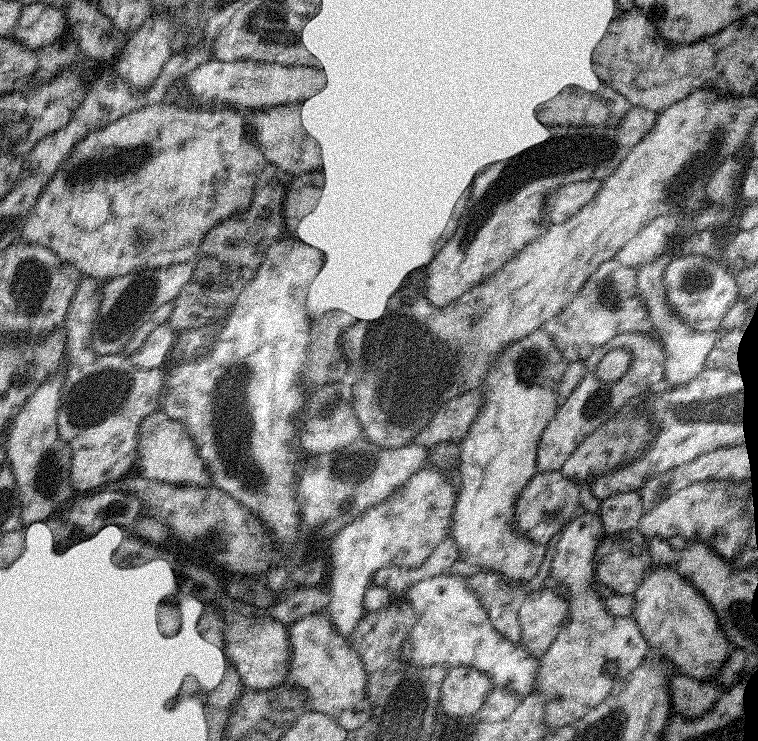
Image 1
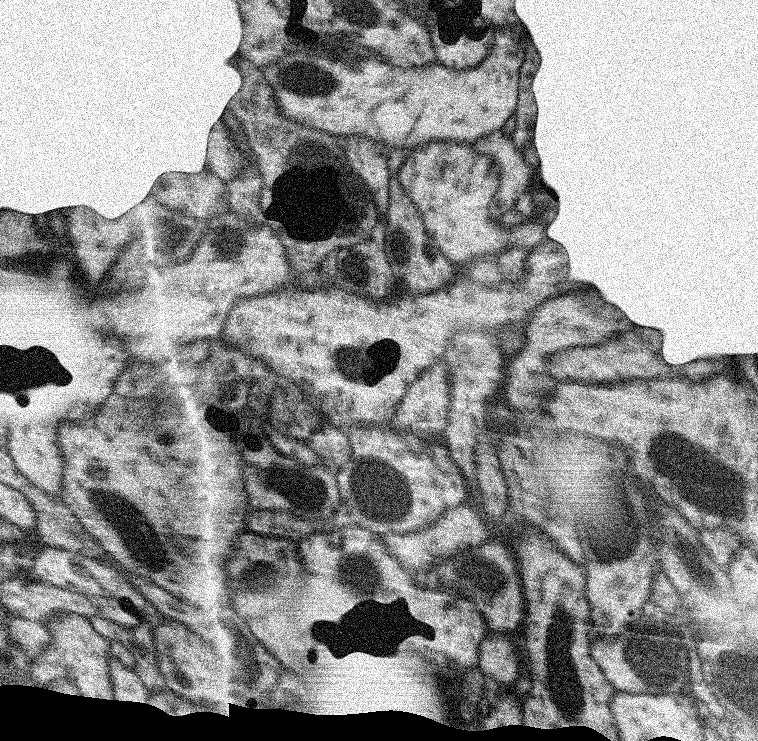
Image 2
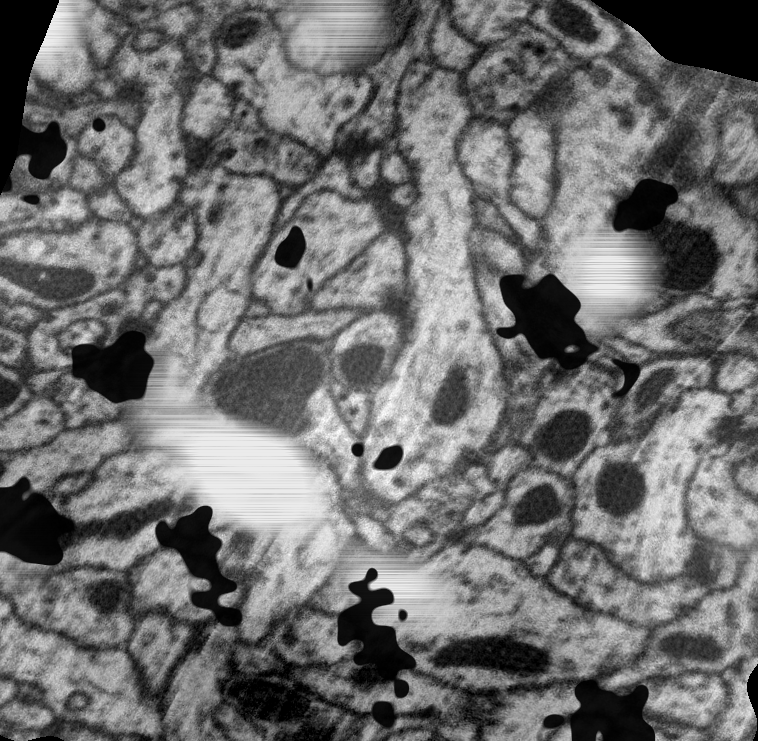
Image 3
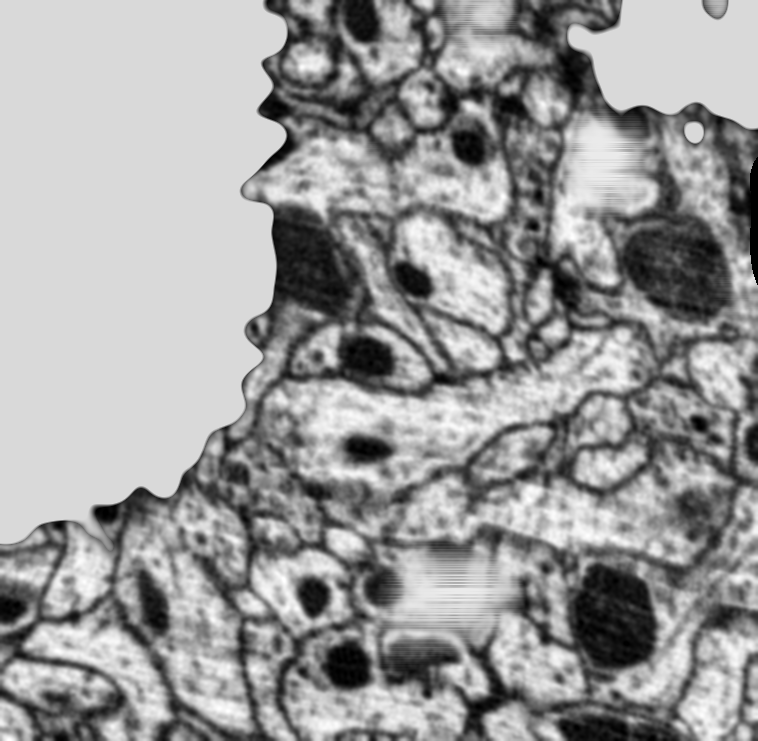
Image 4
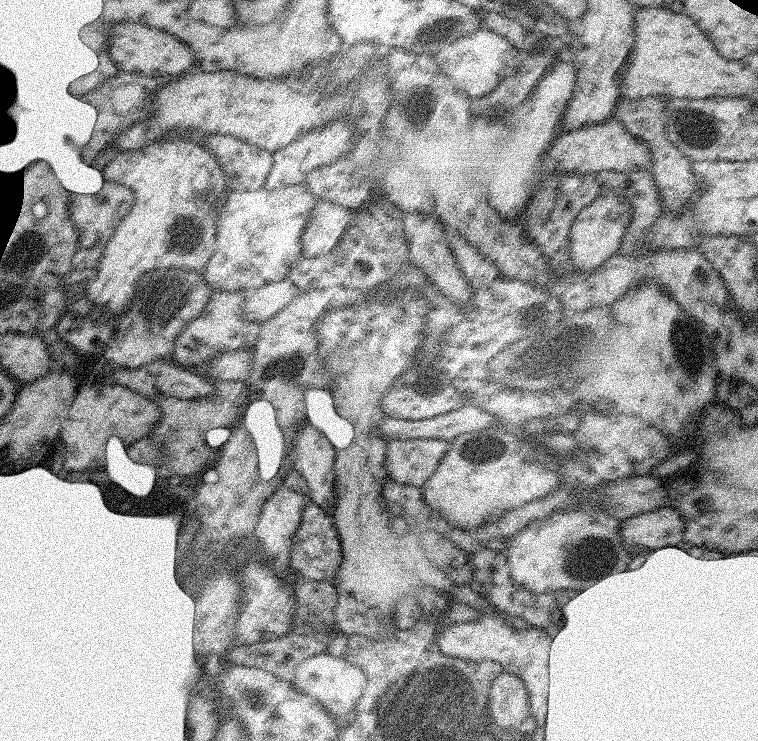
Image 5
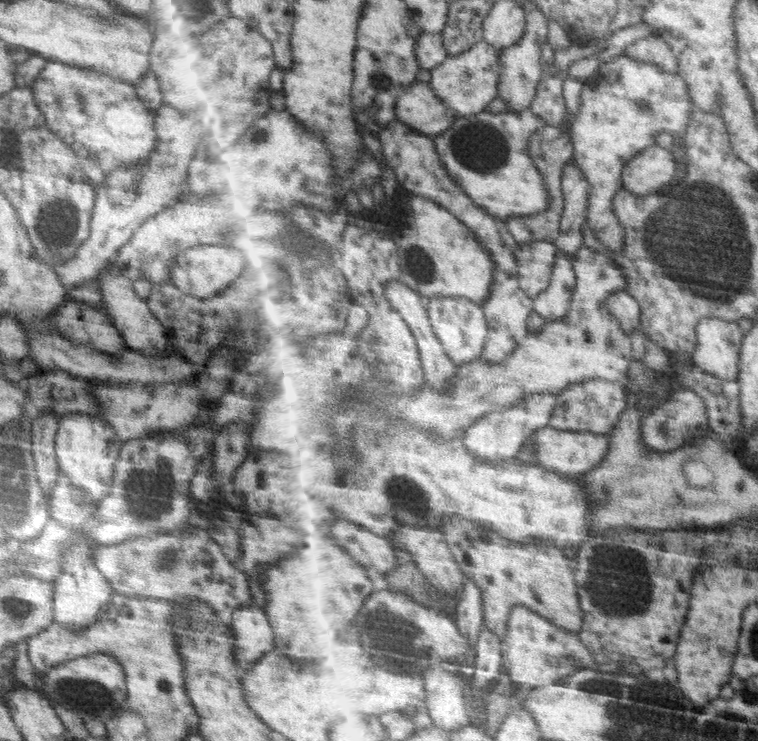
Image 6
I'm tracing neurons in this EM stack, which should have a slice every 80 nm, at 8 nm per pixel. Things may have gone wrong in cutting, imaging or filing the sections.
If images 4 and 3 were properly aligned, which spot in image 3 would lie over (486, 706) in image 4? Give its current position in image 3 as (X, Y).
(711, 372)

